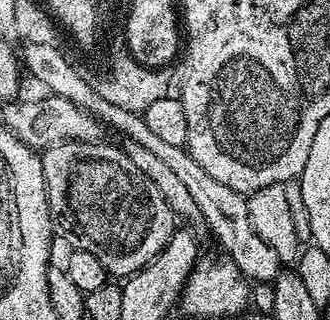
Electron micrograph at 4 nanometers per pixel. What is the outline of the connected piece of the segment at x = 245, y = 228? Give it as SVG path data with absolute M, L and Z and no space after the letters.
M35 40L27 41L22 48L22 62L25 71L32 74L33 78L40 82L49 93L70 100L74 105L80 107L85 112L98 118L98 120L114 126L124 133L127 139L136 141L153 152L187 187L189 195L193 197L201 212L203 223L210 226L211 230L217 234L221 244L219 246L230 257L234 264L240 268L245 277L255 283L271 283L282 268L280 258L281 253L267 245L260 236L256 235L252 228L251 218L248 216L247 197L228 188L218 180L208 175L208 172L201 168L190 155L189 150L180 145L165 143L158 139L153 131L149 131L145 117L139 112L126 108L117 107L116 104L109 103L104 97L96 92L93 83L87 80L68 62L63 52L51 41Z

